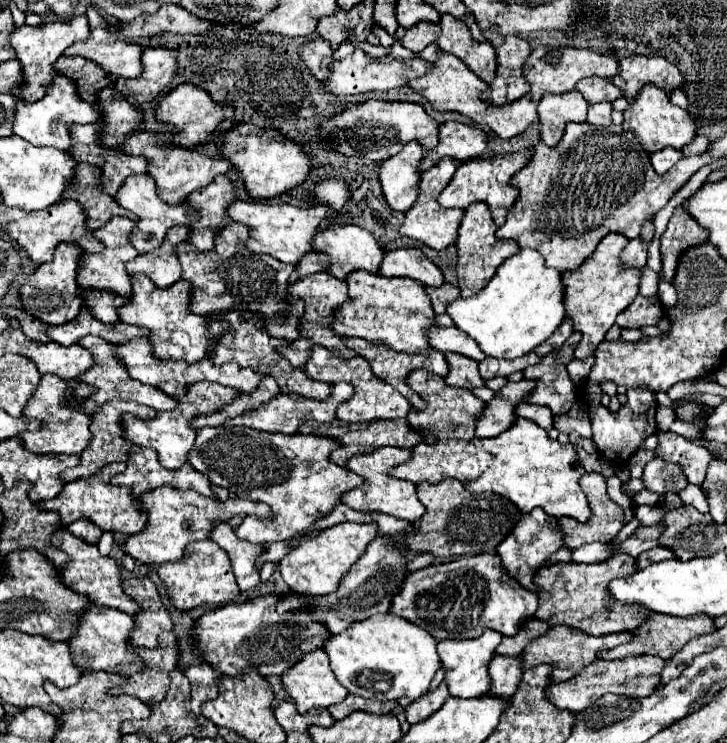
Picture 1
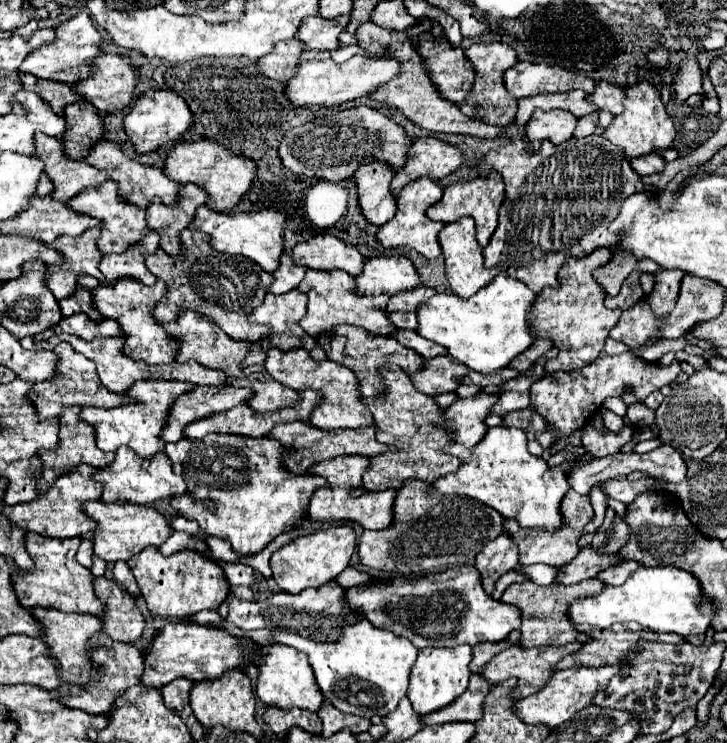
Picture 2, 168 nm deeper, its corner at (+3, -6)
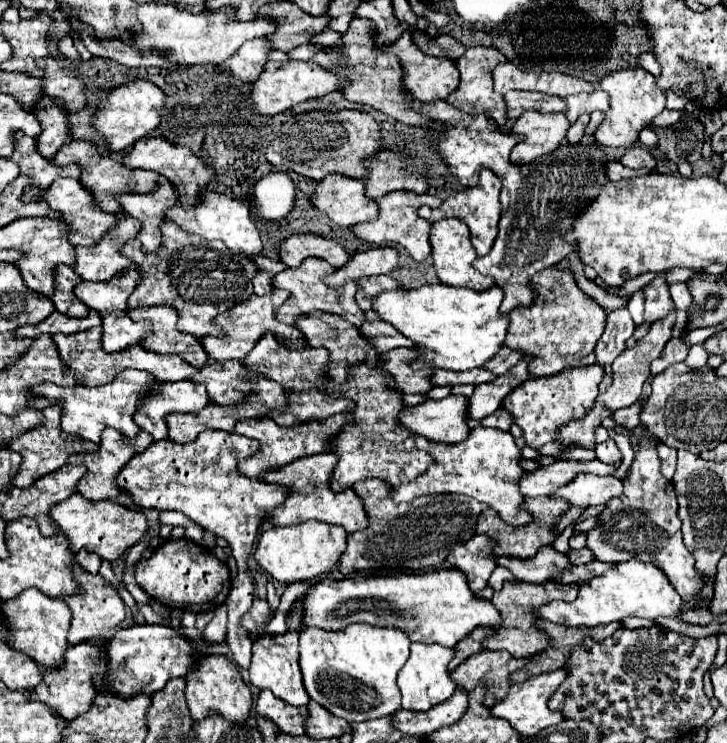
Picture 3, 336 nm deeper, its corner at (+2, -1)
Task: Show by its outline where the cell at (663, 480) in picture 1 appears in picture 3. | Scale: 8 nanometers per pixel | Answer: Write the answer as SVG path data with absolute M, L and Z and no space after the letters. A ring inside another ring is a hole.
M578 475L572 483L558 489L554 497L564 497L576 507L592 507L608 503L612 497L622 493L622 481L616 477L596 477L596 475Z

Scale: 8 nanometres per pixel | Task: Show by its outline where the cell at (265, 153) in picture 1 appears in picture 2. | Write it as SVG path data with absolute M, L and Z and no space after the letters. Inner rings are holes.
M193 140L193 142L177 142L169 150L169 156L163 160L163 172L167 178L187 184L193 182L199 188L203 188L209 198L207 198L207 208L211 210L231 210L241 196L251 188L251 182L255 178L257 166L243 156L233 156L225 146L213 142L213 140Z

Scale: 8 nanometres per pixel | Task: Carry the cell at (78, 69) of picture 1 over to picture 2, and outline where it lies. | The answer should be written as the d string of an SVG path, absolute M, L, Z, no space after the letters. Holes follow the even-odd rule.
M21 74L19 80L23 84L23 90L37 92L41 96L41 100L45 100L57 116L63 114L63 108L67 104L81 100L81 96L77 96L73 92L73 86L69 86L69 84L61 84L61 82L53 82L53 80L41 80L41 78L35 78L29 74Z

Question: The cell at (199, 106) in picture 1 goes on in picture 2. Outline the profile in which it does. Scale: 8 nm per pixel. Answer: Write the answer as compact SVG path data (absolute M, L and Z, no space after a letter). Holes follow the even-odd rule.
M145 90L133 104L131 112L125 116L123 130L131 138L135 152L145 154L181 136L189 124L193 124L193 116L181 96L177 96L173 90Z

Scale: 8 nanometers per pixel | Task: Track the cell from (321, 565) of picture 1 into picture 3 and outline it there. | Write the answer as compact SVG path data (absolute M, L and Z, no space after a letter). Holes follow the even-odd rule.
M306 521L294 527L274 527L262 531L254 547L254 559L258 565L280 583L314 581L322 579L346 551L346 531L328 523Z

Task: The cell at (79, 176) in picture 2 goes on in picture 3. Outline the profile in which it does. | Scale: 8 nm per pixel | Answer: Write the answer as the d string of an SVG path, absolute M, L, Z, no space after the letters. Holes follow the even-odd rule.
M18 131L16 141L18 141L18 145L12 153L12 159L20 165L20 171L32 179L30 187L26 187L26 191L22 193L24 201L34 201L38 197L38 193L46 191L46 187L50 187L50 183L54 183L54 179L60 179L60 177L78 179L78 175L82 175L82 169L78 165L58 167L58 165L54 165L52 159L42 157L38 153L38 143L34 137L28 137L22 131Z

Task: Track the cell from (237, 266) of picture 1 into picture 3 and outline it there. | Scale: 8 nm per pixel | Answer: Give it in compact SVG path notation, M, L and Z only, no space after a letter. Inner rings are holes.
M166 221L162 225L164 243L156 253L144 253L136 239L130 239L122 253L140 265L144 277L140 287L130 295L128 307L138 309L140 305L174 305L180 313L178 329L190 335L212 335L218 333L214 319L218 313L250 299L252 279L258 273L254 261L234 255L222 241L204 241L184 233L176 223Z

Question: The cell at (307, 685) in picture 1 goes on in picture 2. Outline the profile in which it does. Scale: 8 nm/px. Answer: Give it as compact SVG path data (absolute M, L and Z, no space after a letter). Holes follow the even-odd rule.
M269 646L269 648L259 648L255 652L253 662L259 668L255 694L265 704L273 704L279 708L305 708L317 712L317 708L321 708L321 704L325 702L321 692L317 692L313 670L309 668L309 660L303 652L289 646Z

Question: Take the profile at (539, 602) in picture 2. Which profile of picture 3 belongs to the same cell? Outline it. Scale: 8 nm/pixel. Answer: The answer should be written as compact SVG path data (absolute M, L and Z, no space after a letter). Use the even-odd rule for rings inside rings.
M550 581L550 583L504 583L500 591L494 593L492 603L502 615L502 625L496 629L496 635L484 641L486 649L504 649L512 657L530 657L542 651L542 647L550 647L550 639L534 627L538 621L538 615L534 615L534 607L542 607L546 603L554 600L563 600L567 602L574 601L578 595L578 589L575 585L561 584Z

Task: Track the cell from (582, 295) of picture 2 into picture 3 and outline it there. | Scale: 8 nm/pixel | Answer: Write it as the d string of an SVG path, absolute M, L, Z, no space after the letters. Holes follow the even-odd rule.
M556 265L542 269L536 275L534 285L538 289L536 303L518 307L510 313L506 345L534 357L528 365L530 375L548 377L570 367L570 361L580 361L594 351L606 325L606 311L578 289L570 271L558 271Z

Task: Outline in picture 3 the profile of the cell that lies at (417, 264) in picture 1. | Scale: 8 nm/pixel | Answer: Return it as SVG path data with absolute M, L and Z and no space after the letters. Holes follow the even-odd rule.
M384 247L384 249L370 249L364 253L356 253L346 267L338 269L334 275L326 277L324 281L330 287L344 287L346 281L360 281L364 277L376 275L390 275L398 267L398 249Z

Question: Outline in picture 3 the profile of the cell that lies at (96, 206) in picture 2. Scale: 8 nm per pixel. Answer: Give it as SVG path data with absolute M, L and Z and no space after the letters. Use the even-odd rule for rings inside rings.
M58 179L54 181L38 201L46 201L50 205L52 211L58 211L62 215L62 219L72 227L70 233L70 243L74 245L82 245L82 247L92 247L94 243L100 243L100 239L104 239L104 235L108 231L112 231L118 223L118 215L116 213L106 213L98 207L98 203L94 203L94 195L90 195L90 191L86 191L86 187L82 187L82 183L74 181L74 179Z

